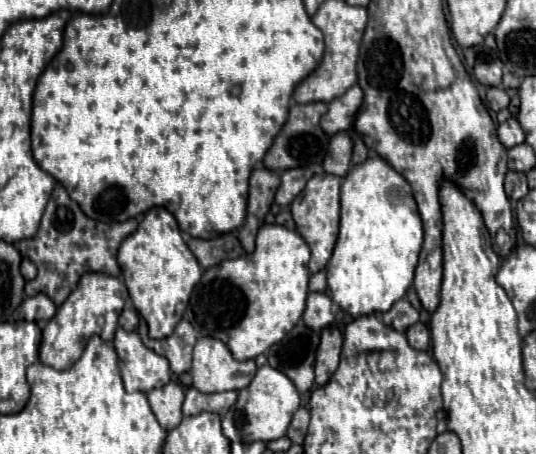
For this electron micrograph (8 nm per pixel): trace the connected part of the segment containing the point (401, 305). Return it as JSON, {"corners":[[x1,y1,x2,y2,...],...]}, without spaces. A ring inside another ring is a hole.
{"corners":[[407,298,397,300,391,310,381,314,381,322,395,328,397,332,405,332,409,326,413,326,419,320,419,312,409,304]]}

